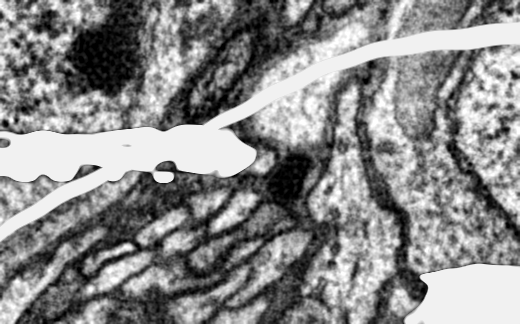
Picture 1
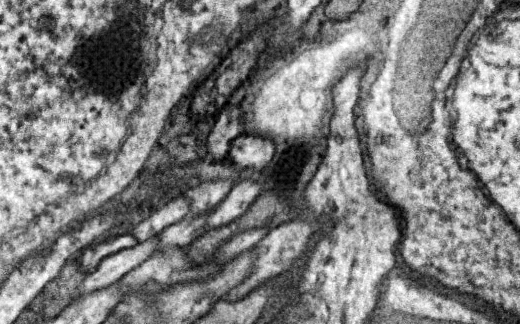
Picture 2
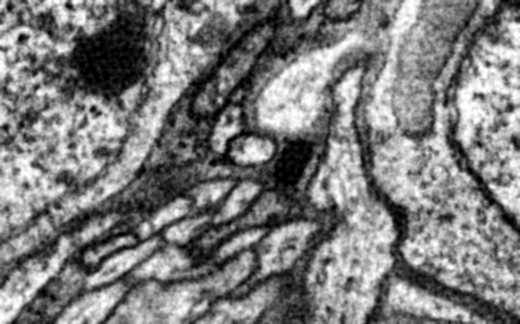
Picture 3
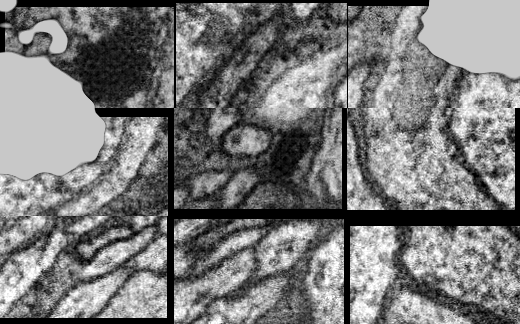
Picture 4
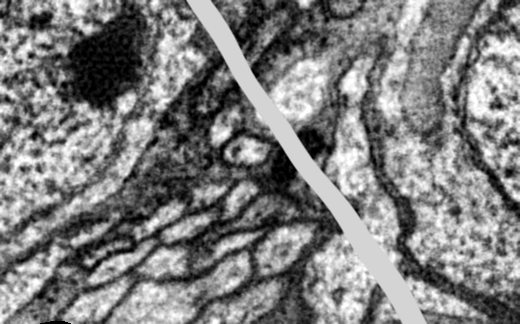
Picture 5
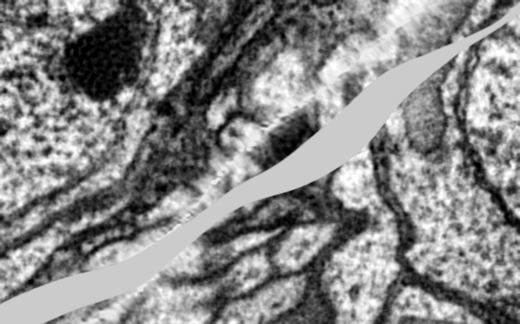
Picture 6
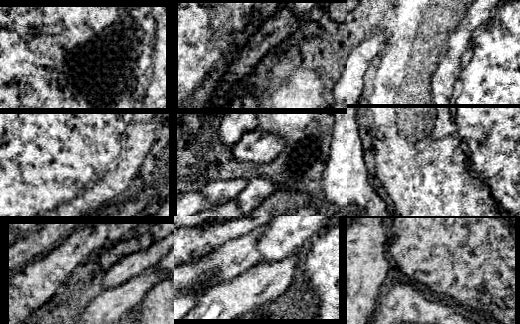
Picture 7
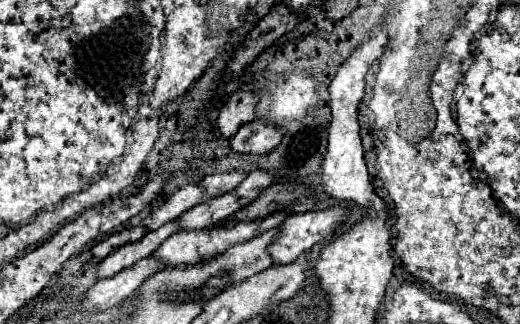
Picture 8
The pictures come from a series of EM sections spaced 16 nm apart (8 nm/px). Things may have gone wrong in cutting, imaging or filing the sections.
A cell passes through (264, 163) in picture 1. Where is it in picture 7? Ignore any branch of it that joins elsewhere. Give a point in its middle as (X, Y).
(257, 147)

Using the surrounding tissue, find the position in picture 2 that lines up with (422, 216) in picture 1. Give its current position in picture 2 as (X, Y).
(421, 212)

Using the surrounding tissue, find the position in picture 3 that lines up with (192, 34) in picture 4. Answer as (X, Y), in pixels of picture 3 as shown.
(190, 31)

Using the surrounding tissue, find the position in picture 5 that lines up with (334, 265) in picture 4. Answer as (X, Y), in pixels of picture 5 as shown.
(328, 270)

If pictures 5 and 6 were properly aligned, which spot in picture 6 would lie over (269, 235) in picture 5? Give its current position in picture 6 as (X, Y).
(284, 236)

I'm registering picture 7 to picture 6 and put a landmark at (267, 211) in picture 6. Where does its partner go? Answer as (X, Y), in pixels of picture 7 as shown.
(262, 212)

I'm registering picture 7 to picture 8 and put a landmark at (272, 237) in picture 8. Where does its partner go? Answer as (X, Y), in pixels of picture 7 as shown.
(264, 232)

